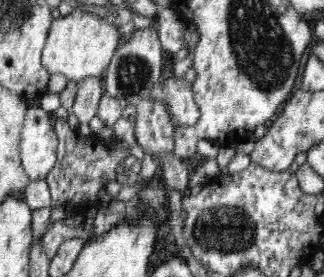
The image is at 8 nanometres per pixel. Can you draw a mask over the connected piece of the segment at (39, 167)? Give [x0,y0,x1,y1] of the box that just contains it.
[20,107,58,179]

